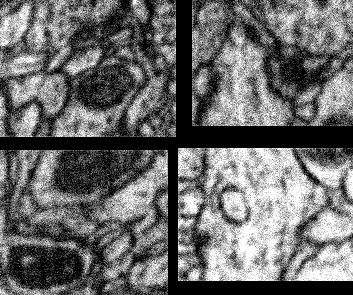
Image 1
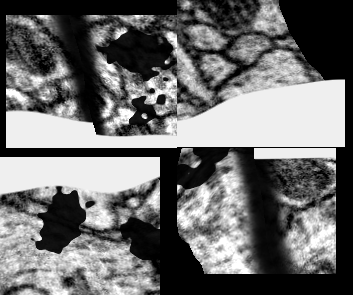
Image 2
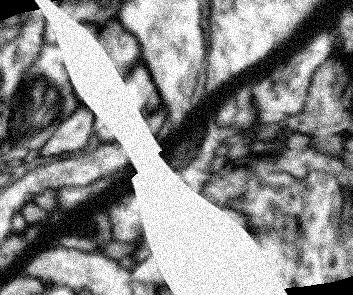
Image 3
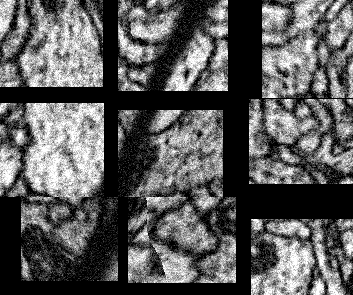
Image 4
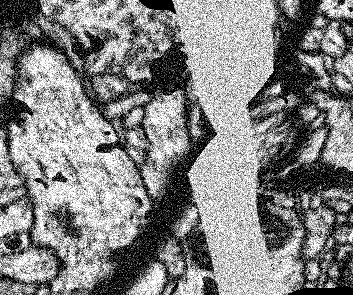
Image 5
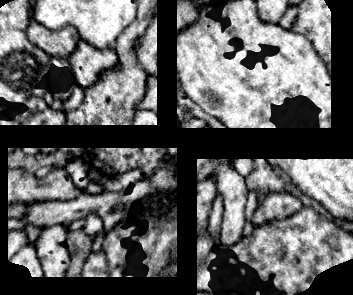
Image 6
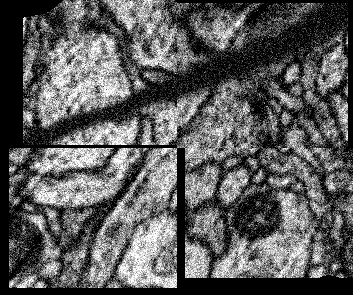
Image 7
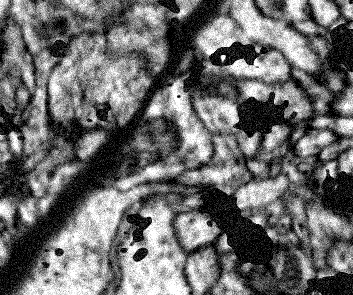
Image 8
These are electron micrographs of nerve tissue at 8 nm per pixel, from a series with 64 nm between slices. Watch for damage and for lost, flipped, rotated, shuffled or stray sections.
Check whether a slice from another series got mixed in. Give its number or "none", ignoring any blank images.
none

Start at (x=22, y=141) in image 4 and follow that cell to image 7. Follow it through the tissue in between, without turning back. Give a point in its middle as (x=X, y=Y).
(x=27, y=118)

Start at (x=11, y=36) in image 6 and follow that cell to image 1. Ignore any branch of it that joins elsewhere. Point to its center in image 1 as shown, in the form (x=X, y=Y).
(x=101, y=93)

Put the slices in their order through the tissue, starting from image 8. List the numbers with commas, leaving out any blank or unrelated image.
8, 3, 2, 1, 5, 6, 7, 4

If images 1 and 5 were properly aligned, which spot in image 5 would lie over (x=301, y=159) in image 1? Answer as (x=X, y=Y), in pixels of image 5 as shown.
(x=141, y=183)

